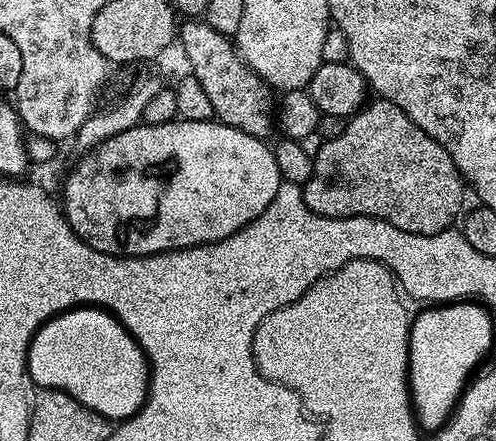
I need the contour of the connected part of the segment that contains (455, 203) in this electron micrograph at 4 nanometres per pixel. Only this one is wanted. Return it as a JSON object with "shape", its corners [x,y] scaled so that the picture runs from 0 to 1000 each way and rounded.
{"shape":[[[748,224],[700,270],[698,293],[685,313],[669,313],[647,331],[651,336],[633,354],[629,404],[609,429],[621,476],[661,494],[766,494],[790,512],[806,512],[806,522],[857,535],[887,531],[917,515],[927,490],[923,478],[931,472],[931,397],[923,390],[919,367],[911,367],[903,340],[895,340],[879,313],[855,304],[855,295],[847,295],[847,286],[839,286],[839,277],[831,277],[831,268],[823,268],[806,240],[786,227]]]}

